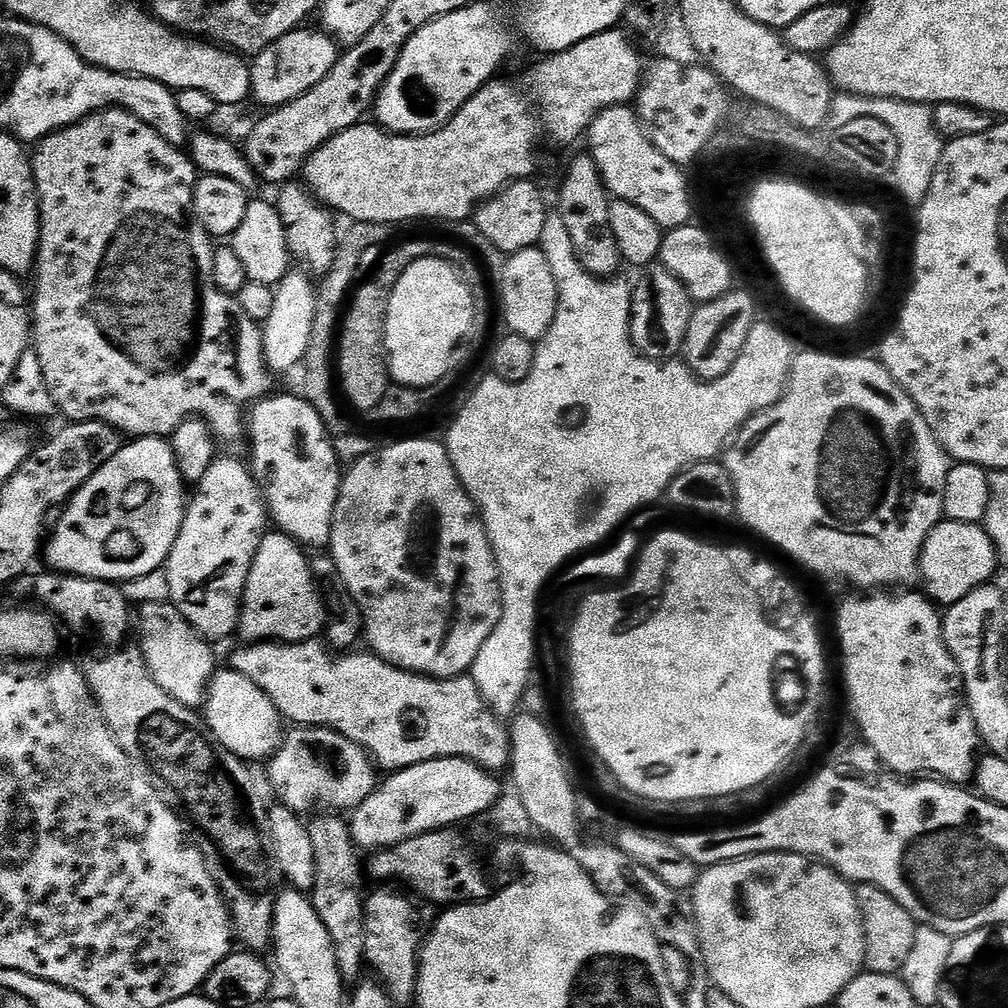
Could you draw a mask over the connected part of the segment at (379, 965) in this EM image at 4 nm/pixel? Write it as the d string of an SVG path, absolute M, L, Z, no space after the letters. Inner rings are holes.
M392 886L377 888L380 888L377 892L369 891L364 901L364 958L367 967L369 969L372 967L376 971L375 979L383 984L393 1005L408 1003L411 1005L416 998L422 933L429 923L427 912L429 909L413 899L407 891L397 890Z

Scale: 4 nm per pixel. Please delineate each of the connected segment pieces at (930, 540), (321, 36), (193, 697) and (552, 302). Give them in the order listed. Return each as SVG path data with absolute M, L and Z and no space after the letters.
M944 518L928 532L920 550L918 580L924 583L923 595L937 605L947 606L958 603L975 588L989 583L996 568L996 548L979 523Z
M323 30L304 31L288 32L282 38L278 38L278 42L266 46L266 50L255 53L250 64L251 99L257 100L262 106L261 109L281 108L283 104L288 104L294 98L302 98L302 94L318 86L318 82L322 82L322 78L326 78L326 74L334 70L336 61L342 55L336 41Z
M171 602L139 605L138 639L154 682L158 682L158 686L162 686L170 698L182 702L182 706L199 709L218 668L216 656L212 653L213 645L186 622L186 618Z
M539 247L527 248L508 256L506 266L498 274L500 280L500 308L504 311L507 331L533 342L543 340L554 322L554 314L560 299L559 284L551 272L552 262L548 261Z

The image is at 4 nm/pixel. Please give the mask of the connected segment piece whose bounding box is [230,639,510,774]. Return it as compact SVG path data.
M319 639L303 640L301 644L248 642L243 646L245 648L238 649L232 656L231 671L246 674L246 678L250 678L250 682L265 692L270 702L274 702L285 721L293 720L291 723L296 726L331 728L365 748L377 769L385 773L401 772L418 762L438 758L469 760L493 774L500 774L503 768L505 771L509 767L508 729L501 717L494 715L486 706L471 675L435 680L432 676L420 676L417 672L396 668L379 656L361 650L337 655L340 657L335 660L332 657L335 655Z

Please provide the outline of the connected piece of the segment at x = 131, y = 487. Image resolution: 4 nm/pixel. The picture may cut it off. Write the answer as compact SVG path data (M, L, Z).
M142 436L125 443L118 450L118 454L114 454L114 458L110 458L110 462L103 464L100 469L73 494L68 503L63 505L62 511L59 513L59 515L61 514L60 521L57 522L56 529L54 529L53 532L51 529L50 535L47 537L46 543L42 548L43 559L48 559L47 567L53 572L59 572L66 576L85 576L91 580L106 580L109 582L130 581L142 578L143 575L148 575L152 571L163 569L165 565L167 565L170 550L182 530L184 509L186 507L186 492L184 496L184 488L186 489L186 481L182 478L182 474L180 473L180 467L174 456L171 443L169 443L165 437Z

